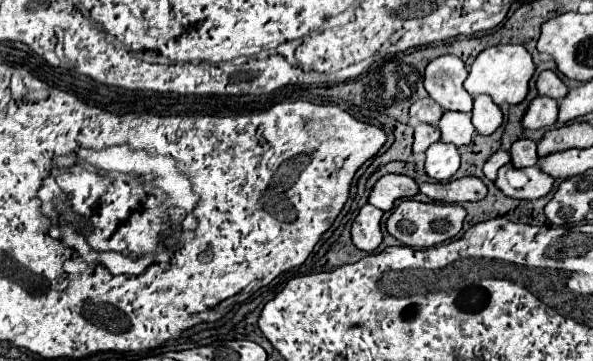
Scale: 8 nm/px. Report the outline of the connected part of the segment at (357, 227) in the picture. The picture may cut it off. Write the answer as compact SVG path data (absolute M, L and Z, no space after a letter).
M365 205L357 217L357 221L353 223L351 229L351 237L353 243L367 253L373 253L381 243L383 243L383 229L381 229L381 217L383 211L373 207L373 205Z

